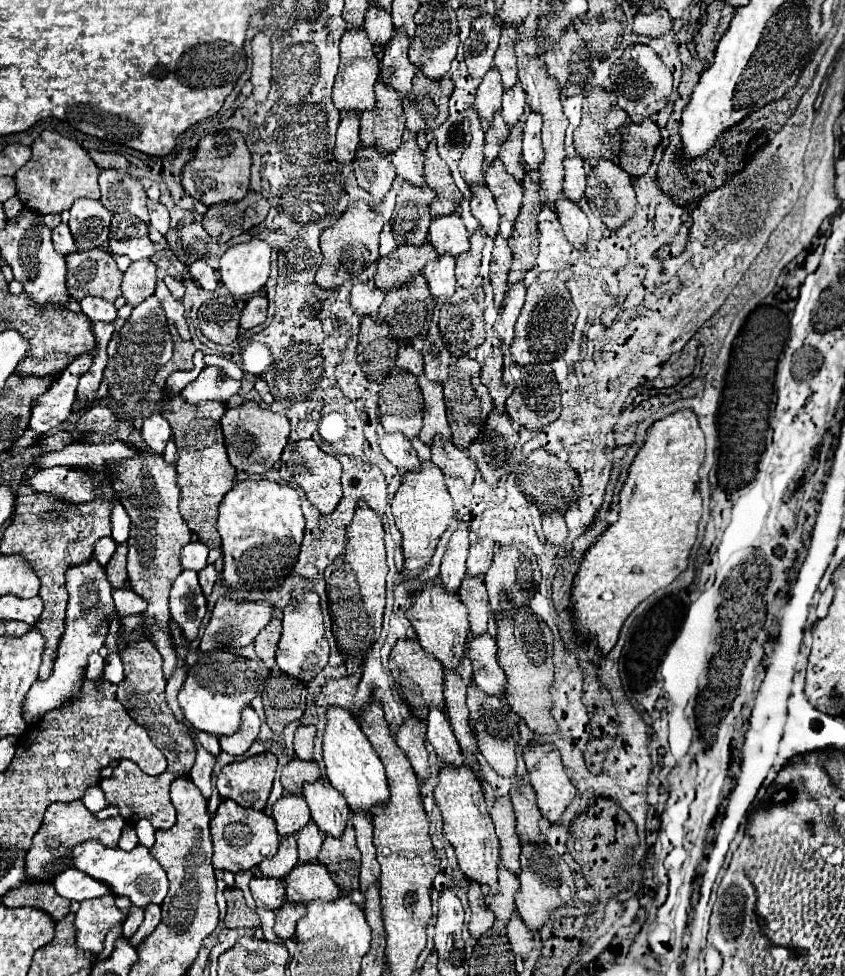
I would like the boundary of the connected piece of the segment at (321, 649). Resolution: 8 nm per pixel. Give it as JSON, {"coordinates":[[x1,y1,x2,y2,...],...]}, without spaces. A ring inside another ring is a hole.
{"coordinates":[[315,591,299,595,283,609,281,621,283,621,283,633,277,647,277,665,283,673,301,679,303,683,309,683,327,665,329,659,329,643,325,639,319,595]]}

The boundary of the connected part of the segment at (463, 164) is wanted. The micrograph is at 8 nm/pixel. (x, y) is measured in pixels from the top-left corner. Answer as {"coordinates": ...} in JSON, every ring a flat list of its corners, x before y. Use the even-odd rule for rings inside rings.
{"coordinates":[[471,105,467,109,467,119,471,123,471,141,465,149,465,153,459,159,459,171,467,183,483,183,483,139,485,129,483,123]]}

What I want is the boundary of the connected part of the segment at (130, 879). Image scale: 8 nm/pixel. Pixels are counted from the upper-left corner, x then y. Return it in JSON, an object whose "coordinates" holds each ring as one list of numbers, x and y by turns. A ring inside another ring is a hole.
{"coordinates":[[89,839,71,849,69,867,75,867,85,875,105,883,113,891,113,895,131,899,131,903,143,911,151,903,161,905,169,889,165,871,159,867,157,859,153,859,149,849,143,845,137,845,133,851,123,851,119,847,105,847,99,839]]}

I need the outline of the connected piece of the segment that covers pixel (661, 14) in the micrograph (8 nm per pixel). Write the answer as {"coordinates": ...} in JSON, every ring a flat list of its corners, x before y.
{"coordinates":[[663,7,657,9,651,15,635,15,633,33,659,37,659,35,663,35,667,31,671,31,671,17,669,17,669,13]]}

